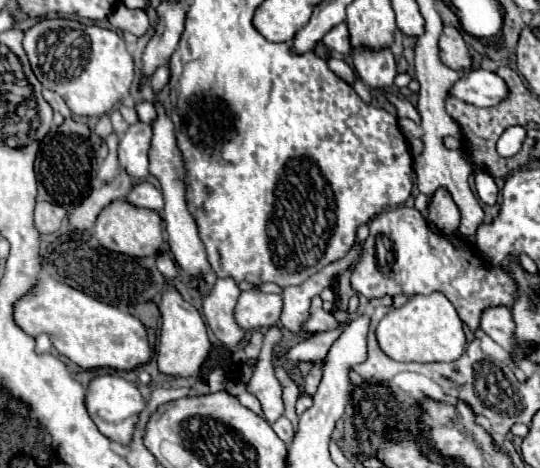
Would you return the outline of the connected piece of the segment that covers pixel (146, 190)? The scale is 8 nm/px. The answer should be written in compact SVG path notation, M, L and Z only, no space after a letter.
M140 181L136 183L136 187L130 189L130 193L126 195L126 201L132 207L142 207L142 209L152 209L156 213L162 211L164 207L164 199L162 193L148 181Z

